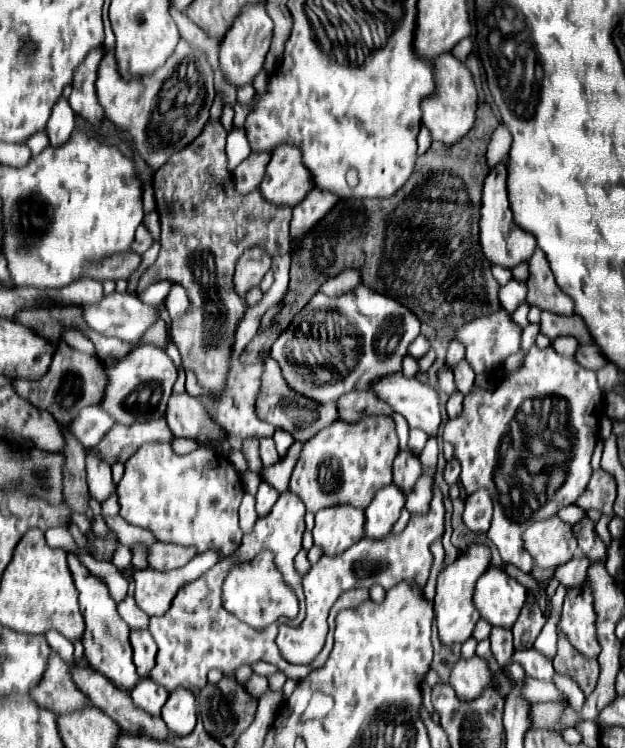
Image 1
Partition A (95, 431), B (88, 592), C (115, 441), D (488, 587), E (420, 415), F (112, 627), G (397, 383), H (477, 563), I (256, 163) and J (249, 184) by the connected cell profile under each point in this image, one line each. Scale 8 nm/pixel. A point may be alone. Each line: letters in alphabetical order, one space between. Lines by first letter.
A
B F
C
D
E G
H
I J

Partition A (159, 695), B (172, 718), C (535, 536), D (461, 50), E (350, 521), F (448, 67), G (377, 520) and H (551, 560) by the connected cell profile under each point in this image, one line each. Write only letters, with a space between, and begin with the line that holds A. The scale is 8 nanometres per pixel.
A
B
C H
D
E
F
G

